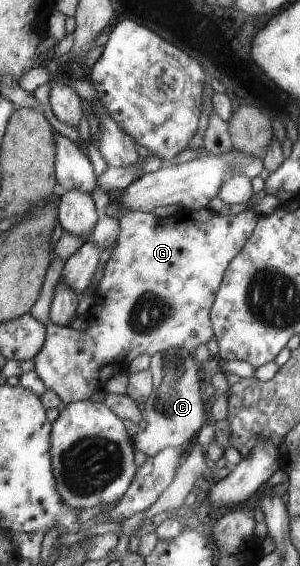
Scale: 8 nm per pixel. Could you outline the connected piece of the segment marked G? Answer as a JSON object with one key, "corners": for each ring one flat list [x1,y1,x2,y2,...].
{"corners":[[186,209,178,210,171,216,158,218,150,211,123,211,119,216,118,225,119,233,112,243,112,250,108,260,106,261,102,273,102,277,97,283,94,292,94,299,87,311,85,319,88,323,84,331,73,330,69,326,57,325,55,323,47,323,45,325,45,339,41,349,32,357,34,363,34,372,43,382,48,391,55,392,61,402,68,404,79,400,88,400,92,393,104,389,105,384,117,372,126,373,128,366,133,358,139,354,147,354,148,356,155,354,161,350,169,348,187,347,191,354,194,347,200,343,207,343,214,337,211,331,211,307,215,301,216,291,221,283,223,272,227,264,239,253,244,243,248,241,249,235,256,227,256,219,258,218,254,210,245,209,237,214,220,215,217,212,206,212,204,214,191,213]]}

